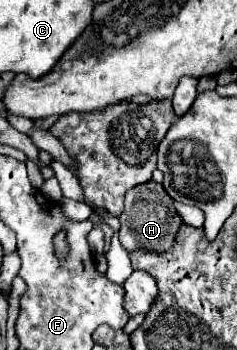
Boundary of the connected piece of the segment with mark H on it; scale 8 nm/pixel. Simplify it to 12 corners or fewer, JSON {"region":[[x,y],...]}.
{"region":[[163,183],[127,191],[119,241],[173,249],[183,225]]}

